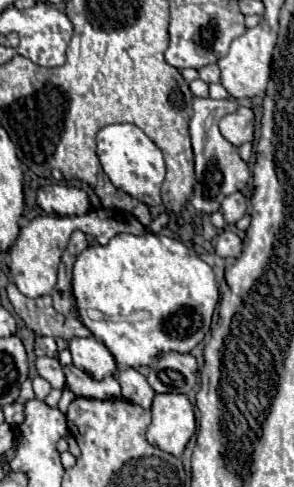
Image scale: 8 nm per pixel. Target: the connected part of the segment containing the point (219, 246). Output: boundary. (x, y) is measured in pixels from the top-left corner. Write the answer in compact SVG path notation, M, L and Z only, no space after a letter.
M222 229L216 237L216 253L224 259L236 259L240 257L240 251L242 251L240 237L230 229Z

